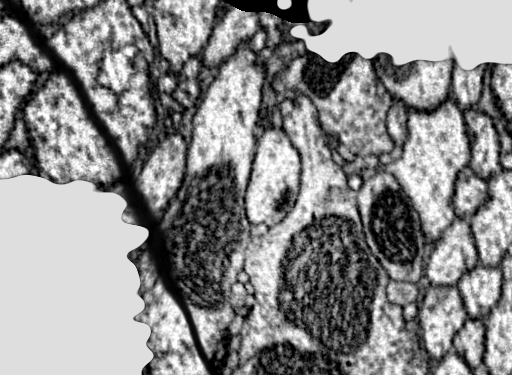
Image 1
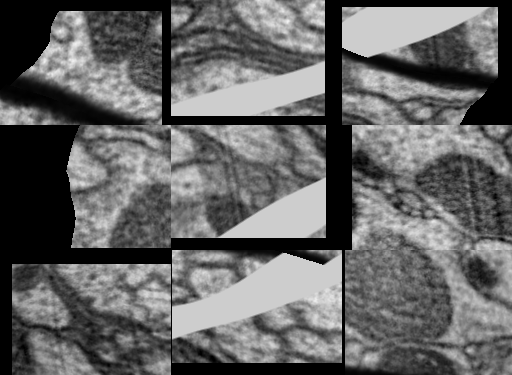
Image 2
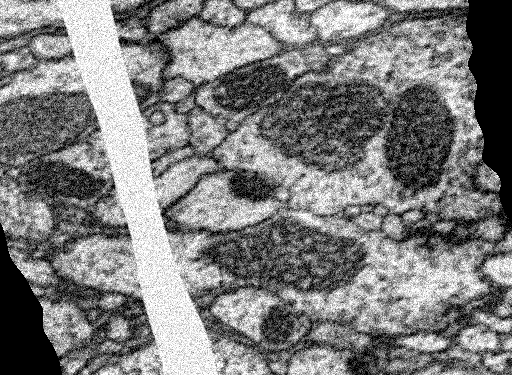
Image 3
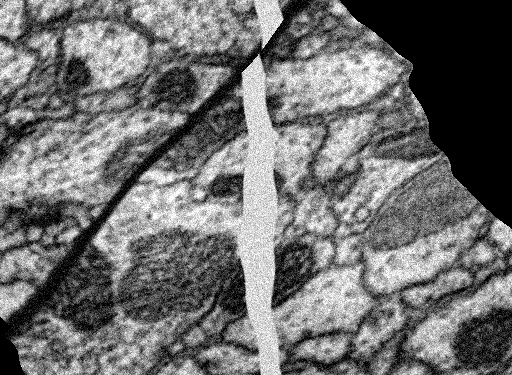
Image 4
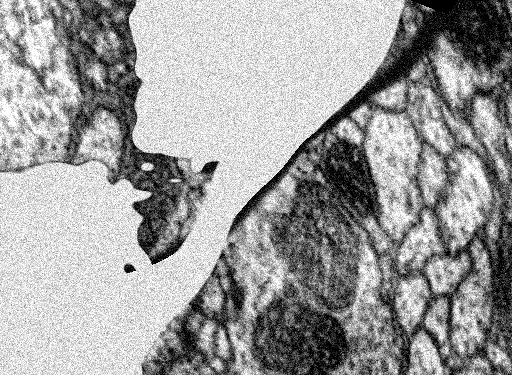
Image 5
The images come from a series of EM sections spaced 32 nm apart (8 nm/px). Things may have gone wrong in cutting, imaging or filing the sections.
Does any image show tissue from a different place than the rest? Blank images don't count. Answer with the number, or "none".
none

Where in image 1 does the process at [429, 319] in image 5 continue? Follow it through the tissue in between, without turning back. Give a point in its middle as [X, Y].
[469, 342]

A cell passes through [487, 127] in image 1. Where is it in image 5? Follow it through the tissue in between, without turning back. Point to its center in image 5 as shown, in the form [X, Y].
[422, 103]

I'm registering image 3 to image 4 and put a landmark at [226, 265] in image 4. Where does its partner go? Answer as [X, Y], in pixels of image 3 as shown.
[271, 112]

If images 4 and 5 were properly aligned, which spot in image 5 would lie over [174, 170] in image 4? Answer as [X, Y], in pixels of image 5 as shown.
[178, 201]

